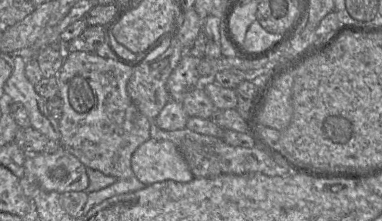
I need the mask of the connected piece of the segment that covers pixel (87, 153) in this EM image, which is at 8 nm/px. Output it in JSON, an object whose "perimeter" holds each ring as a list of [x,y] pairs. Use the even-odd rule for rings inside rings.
{"perimeter":[[[70,51],[57,75],[59,96],[63,101],[63,115],[59,120],[62,149],[77,157],[87,168],[126,180],[134,176],[131,168],[133,152],[150,139],[151,122],[132,102],[127,83],[133,67],[118,60],[103,58],[95,52]]]}

